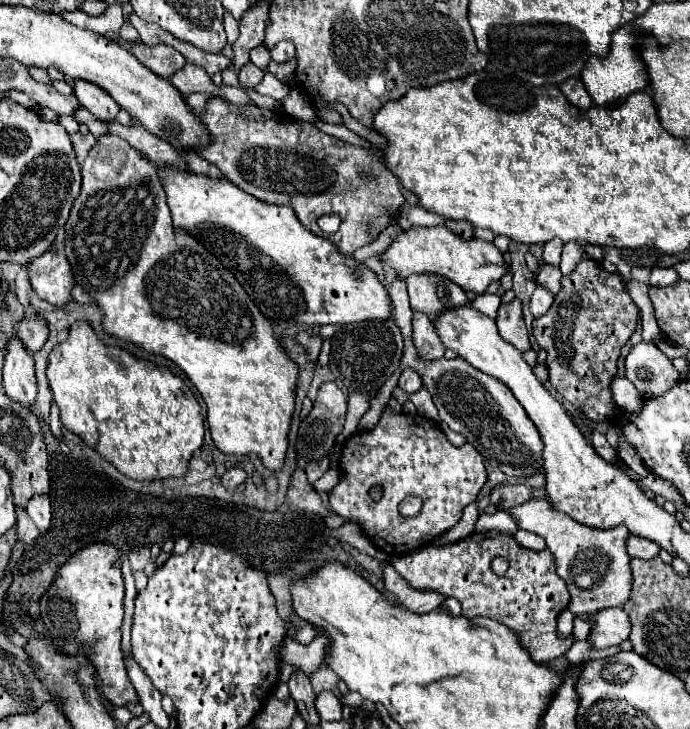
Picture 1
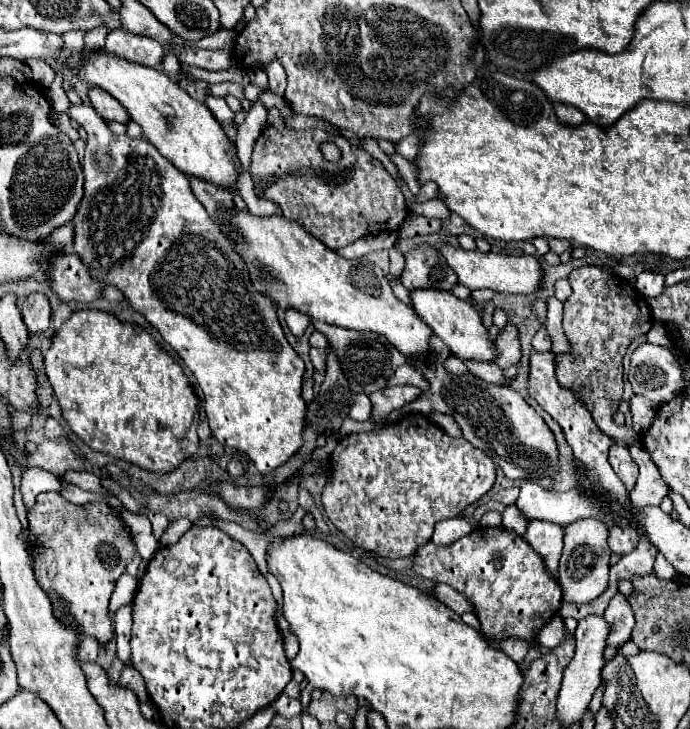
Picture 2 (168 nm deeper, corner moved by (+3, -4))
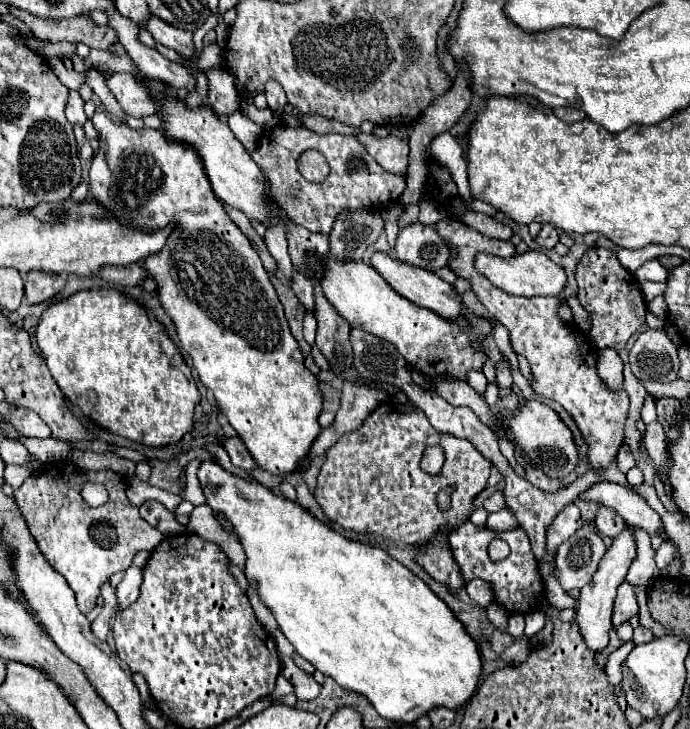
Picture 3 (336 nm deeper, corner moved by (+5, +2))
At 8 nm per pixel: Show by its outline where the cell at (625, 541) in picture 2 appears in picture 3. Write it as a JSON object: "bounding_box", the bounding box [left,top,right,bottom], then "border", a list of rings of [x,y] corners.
{"bounding_box":[595,506,625,538],"border":[[[607,506],[597,508],[595,524],[609,538],[617,536],[617,532],[621,532],[621,528],[625,528],[625,522],[621,520],[621,516],[617,516],[617,512],[613,512],[613,508],[607,508]]]}

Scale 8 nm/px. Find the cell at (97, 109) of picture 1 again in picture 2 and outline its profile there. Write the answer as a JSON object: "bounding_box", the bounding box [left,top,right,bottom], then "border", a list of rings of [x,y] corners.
{"bounding_box":[89,88,129,122],"border":[[[91,88],[89,90],[89,102],[95,108],[95,112],[103,118],[103,120],[115,120],[115,122],[129,122],[127,118],[127,110],[123,110],[123,106],[119,106],[119,102],[115,102],[115,98],[111,98],[109,94],[103,94],[101,90]]]}

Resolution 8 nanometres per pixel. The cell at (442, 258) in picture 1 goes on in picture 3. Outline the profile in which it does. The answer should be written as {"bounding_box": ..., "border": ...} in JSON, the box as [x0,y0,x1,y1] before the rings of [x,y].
{"bounding_box":[475,250,567,298],"border":[[[529,250],[525,254],[515,254],[509,260],[489,256],[489,254],[481,254],[481,256],[477,256],[475,266],[477,266],[477,270],[483,272],[483,276],[487,276],[487,280],[491,284],[495,284],[497,288],[501,288],[501,290],[505,290],[507,294],[513,294],[513,296],[527,296],[527,298],[559,296],[563,292],[565,284],[567,284],[567,272],[539,250]]]}

